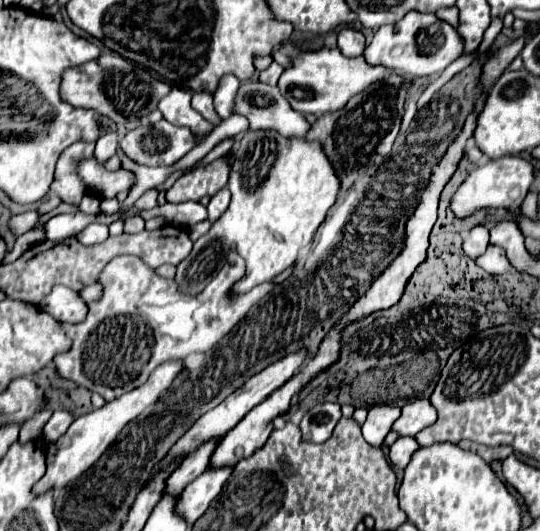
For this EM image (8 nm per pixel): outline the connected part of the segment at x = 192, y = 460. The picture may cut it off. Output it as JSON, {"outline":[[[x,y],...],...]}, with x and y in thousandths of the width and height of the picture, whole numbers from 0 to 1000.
{"outline":[[[393,827],[385,834],[374,834],[363,849],[356,849],[356,857],[341,861],[337,876],[311,898],[311,910],[307,910],[307,925],[319,928],[337,928],[337,921],[359,906],[374,887],[381,887],[381,879],[389,876],[389,861],[393,861],[393,849],[400,846],[407,831],[404,827]]]}

